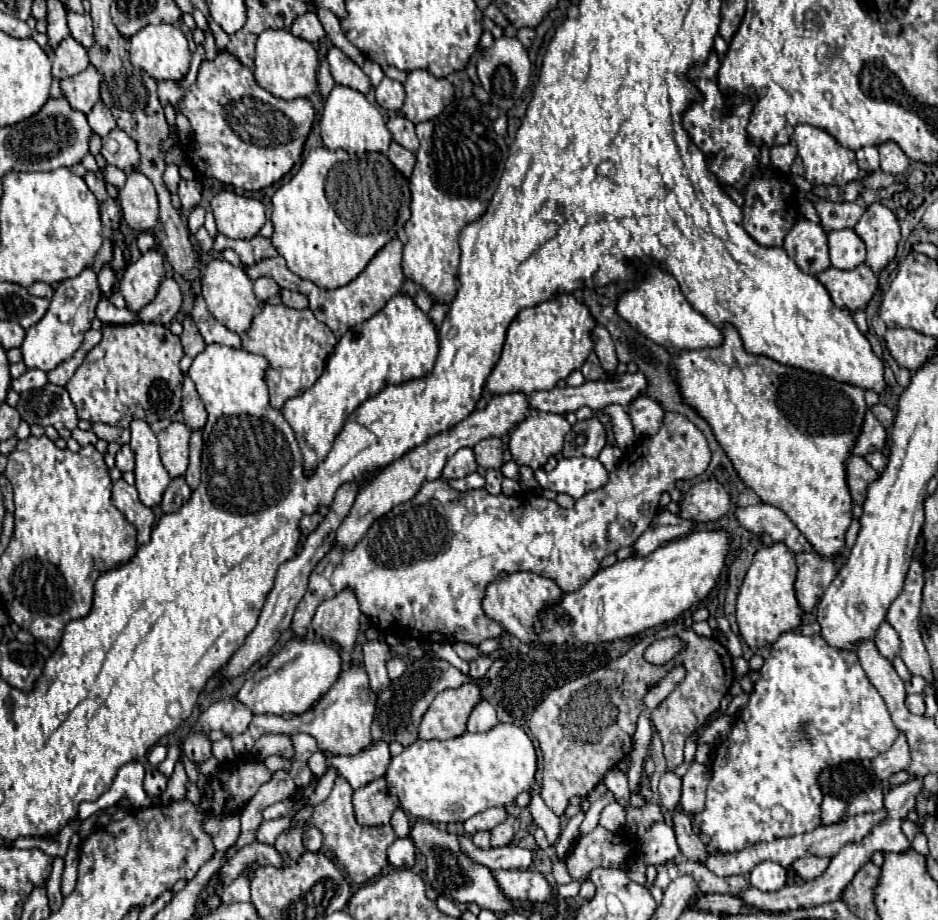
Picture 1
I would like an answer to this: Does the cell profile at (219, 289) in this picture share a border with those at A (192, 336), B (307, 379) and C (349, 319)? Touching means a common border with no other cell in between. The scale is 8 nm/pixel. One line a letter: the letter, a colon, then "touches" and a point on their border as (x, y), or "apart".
A: apart
B: touches (252, 319)
C: touches (248, 276)

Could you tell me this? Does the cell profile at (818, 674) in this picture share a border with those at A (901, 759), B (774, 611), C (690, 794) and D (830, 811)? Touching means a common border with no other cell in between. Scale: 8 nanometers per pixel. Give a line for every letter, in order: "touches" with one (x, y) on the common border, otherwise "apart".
A: touches (889, 747)
B: touches (784, 632)
C: touches (706, 791)
D: touches (819, 810)

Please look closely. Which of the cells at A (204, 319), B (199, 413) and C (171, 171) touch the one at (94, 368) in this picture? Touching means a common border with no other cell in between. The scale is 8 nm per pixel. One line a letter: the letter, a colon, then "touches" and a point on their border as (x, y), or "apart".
A: apart
B: touches (181, 390)
C: apart

